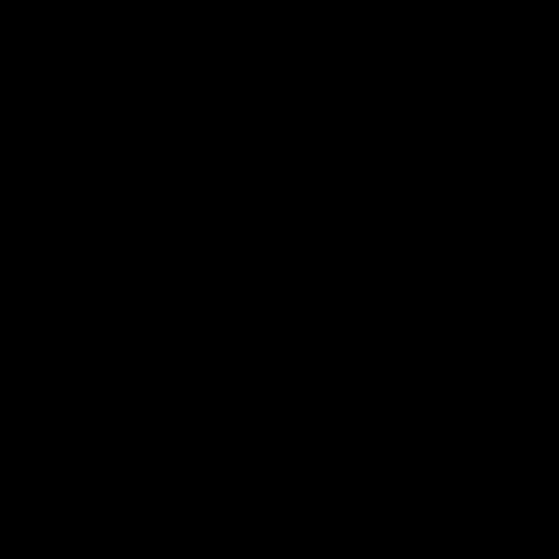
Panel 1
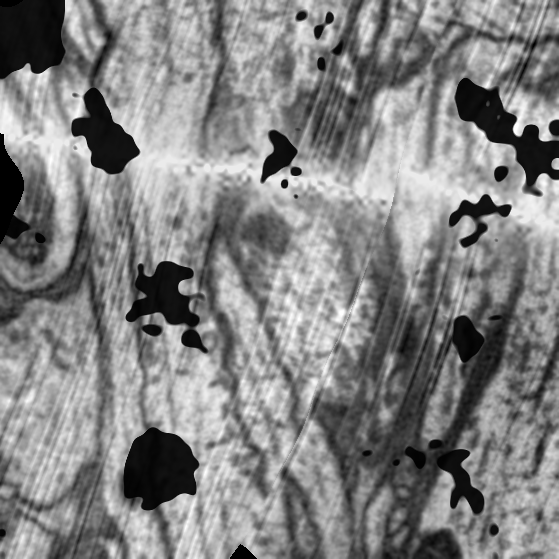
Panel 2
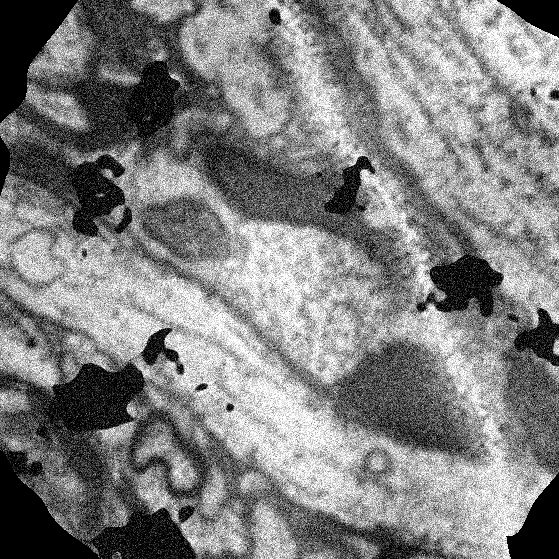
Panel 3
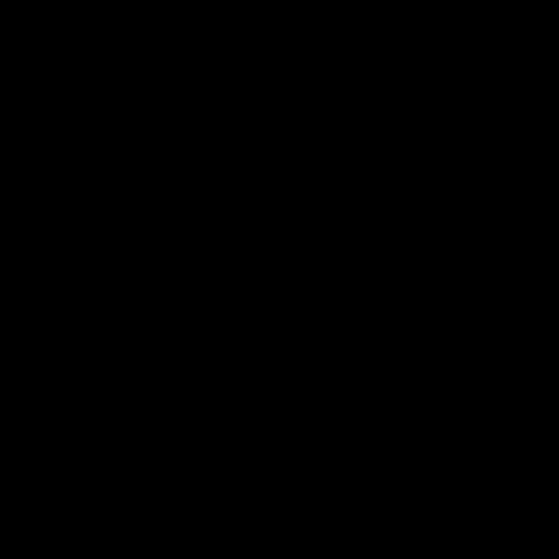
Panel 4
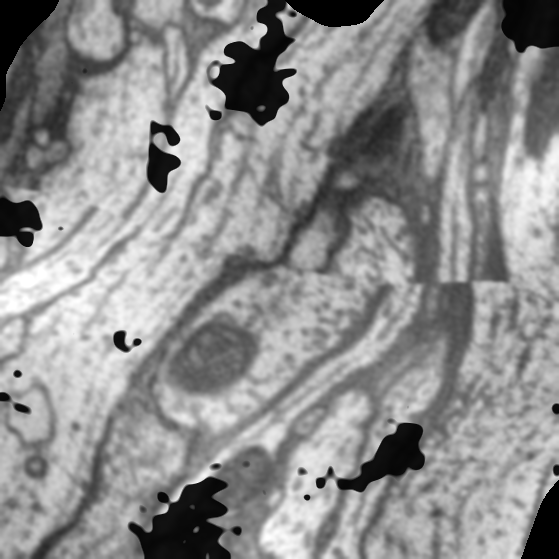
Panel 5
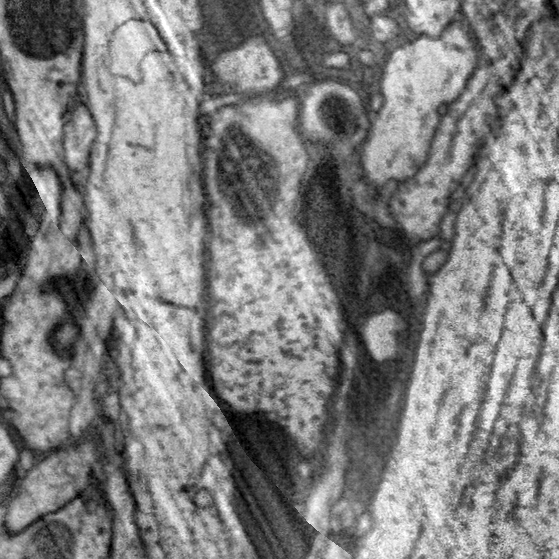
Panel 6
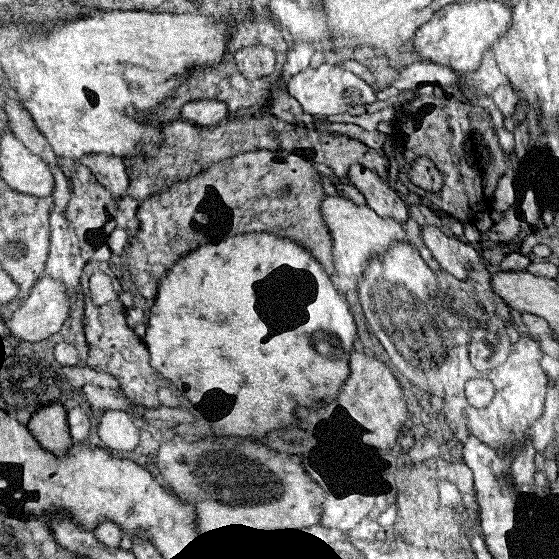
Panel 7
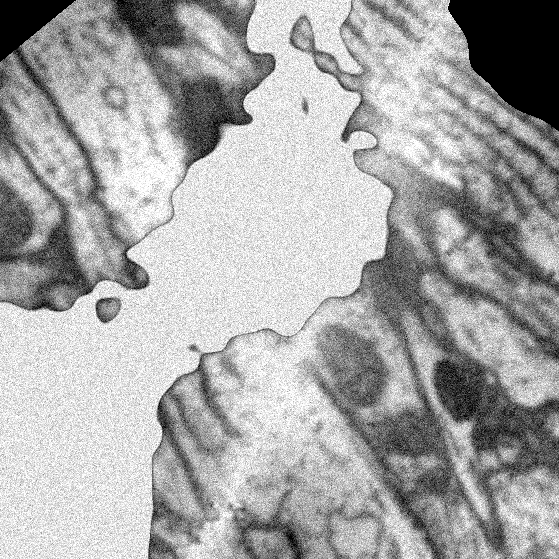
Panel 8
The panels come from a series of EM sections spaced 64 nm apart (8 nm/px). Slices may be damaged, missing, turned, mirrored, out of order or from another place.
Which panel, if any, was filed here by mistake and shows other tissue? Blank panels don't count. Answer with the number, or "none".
7

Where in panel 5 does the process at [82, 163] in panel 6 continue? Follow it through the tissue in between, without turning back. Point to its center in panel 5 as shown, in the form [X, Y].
[6, 343]

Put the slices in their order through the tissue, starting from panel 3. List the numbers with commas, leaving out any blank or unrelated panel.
3, 6, 8, 5, 2

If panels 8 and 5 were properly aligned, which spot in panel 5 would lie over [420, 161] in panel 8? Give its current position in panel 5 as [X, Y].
[461, 366]

